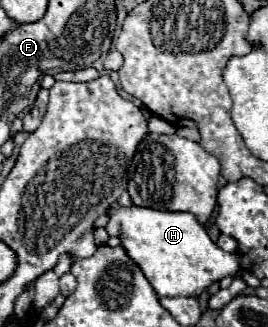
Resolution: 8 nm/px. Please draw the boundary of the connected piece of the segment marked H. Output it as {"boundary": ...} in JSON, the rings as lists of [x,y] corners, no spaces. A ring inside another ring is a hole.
{"boundary":[[[115,206],[109,210],[109,214],[111,220],[105,226],[109,236],[121,238],[129,258],[137,262],[159,296],[199,296],[213,282],[219,282],[225,276],[235,276],[241,270],[239,260],[229,252],[223,252],[189,212],[161,212],[139,206]]]}

